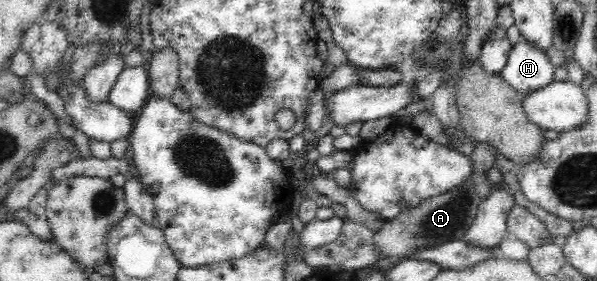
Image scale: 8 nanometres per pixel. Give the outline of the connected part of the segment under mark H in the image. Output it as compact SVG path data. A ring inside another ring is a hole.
M521 37L508 52L507 64L501 76L517 94L523 96L553 84L554 71L549 57Z

